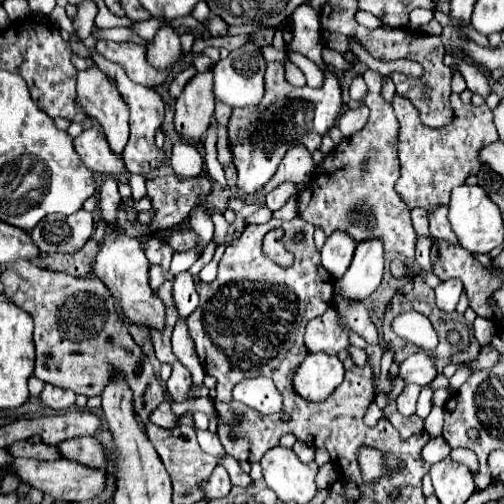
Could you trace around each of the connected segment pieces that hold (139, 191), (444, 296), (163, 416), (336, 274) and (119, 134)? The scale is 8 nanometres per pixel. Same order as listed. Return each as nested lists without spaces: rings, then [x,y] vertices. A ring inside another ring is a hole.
[[[131,174],[128,185],[133,191],[133,200],[137,201],[147,195],[146,181],[147,179],[142,175]]]
[[[447,279],[441,281],[435,287],[435,297],[437,297],[437,307],[441,311],[455,311],[455,305],[459,301],[459,295],[463,291],[463,283],[459,279]]]
[[[167,399],[165,403],[161,403],[151,415],[149,415],[149,419],[155,423],[155,425],[159,425],[159,427],[165,427],[165,429],[175,429],[177,425],[179,425],[179,415],[175,415],[173,411],[171,411],[171,399]]]
[[[339,231],[325,241],[325,247],[321,249],[321,263],[333,279],[339,279],[341,275],[345,275],[345,271],[351,265],[355,247],[357,245],[353,243],[353,239],[349,239],[349,235],[343,235]]]
[[[97,67],[89,69],[89,71],[81,71],[77,77],[77,107],[89,117],[101,123],[105,139],[111,147],[111,151],[119,157],[127,145],[129,139],[129,109],[125,107],[125,103],[121,103],[121,95],[117,95],[117,91],[113,91],[113,83],[105,83],[105,77],[101,75],[101,71],[97,71]]]

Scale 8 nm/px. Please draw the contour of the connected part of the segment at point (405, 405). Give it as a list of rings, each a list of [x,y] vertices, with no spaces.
[[[407,385],[407,387],[403,389],[403,393],[397,397],[395,403],[397,403],[397,411],[399,411],[401,415],[405,415],[405,417],[415,415],[415,405],[417,405],[419,391],[421,391],[421,387],[417,387],[417,385]]]

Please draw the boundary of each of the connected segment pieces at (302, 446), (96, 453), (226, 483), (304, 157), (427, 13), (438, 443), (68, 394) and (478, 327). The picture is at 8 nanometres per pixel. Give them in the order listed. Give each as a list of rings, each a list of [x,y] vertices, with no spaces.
[[[297,441],[295,445],[293,445],[293,451],[297,453],[297,457],[301,459],[301,461],[313,461],[313,455],[315,455],[315,451],[313,451],[313,447],[311,445],[307,445],[307,443],[303,443],[303,441]]]
[[[81,437],[81,439],[73,439],[73,441],[63,441],[57,445],[57,449],[59,449],[61,457],[81,463],[91,469],[103,469],[107,465],[107,455],[95,437]]]
[[[217,465],[209,483],[205,483],[205,497],[207,499],[215,499],[215,497],[223,497],[231,491],[231,481],[227,475],[227,469],[223,465]]]
[[[291,147],[287,151],[287,155],[283,157],[283,161],[279,163],[277,173],[273,175],[273,179],[263,185],[259,191],[255,191],[257,197],[265,197],[269,191],[273,191],[277,185],[291,181],[291,183],[307,183],[309,175],[313,175],[315,163],[309,155],[309,151],[305,151],[305,147]]]
[[[417,8],[409,14],[409,22],[416,26],[422,27],[433,19],[433,13],[430,10]]]
[[[431,437],[423,449],[423,459],[433,465],[441,461],[443,457],[449,457],[449,453],[451,453],[451,447],[445,443],[443,437]]]
[[[45,385],[43,393],[41,393],[41,401],[55,409],[55,411],[65,411],[69,407],[75,405],[75,393],[73,391],[65,391],[61,387],[53,387],[53,385]]]
[[[477,317],[475,323],[473,323],[473,331],[475,331],[475,339],[479,341],[479,345],[487,345],[487,343],[491,343],[491,339],[497,335],[499,329],[489,319]]]

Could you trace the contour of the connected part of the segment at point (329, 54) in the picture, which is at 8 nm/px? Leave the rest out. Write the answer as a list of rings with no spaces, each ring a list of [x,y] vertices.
[[[329,49],[323,51],[323,61],[327,65],[333,65],[337,71],[351,71],[353,69],[353,65],[341,53],[335,53],[335,51],[329,51]]]

